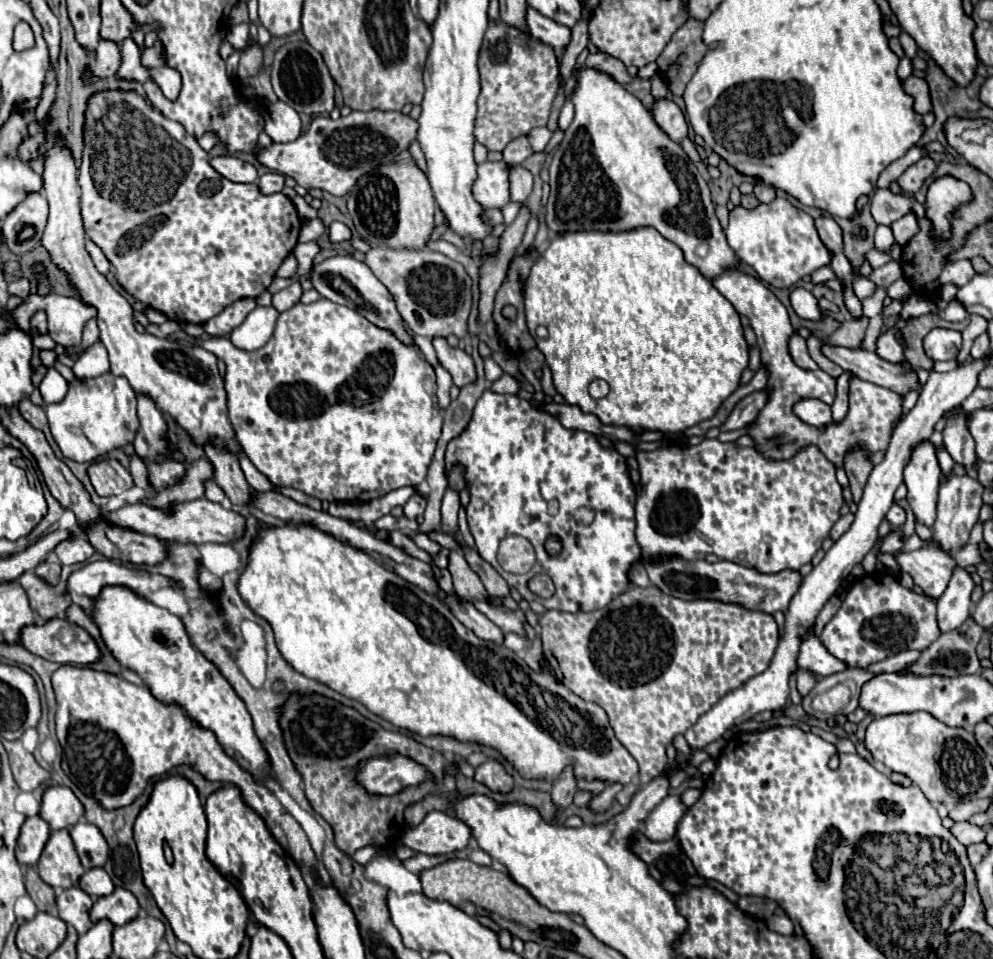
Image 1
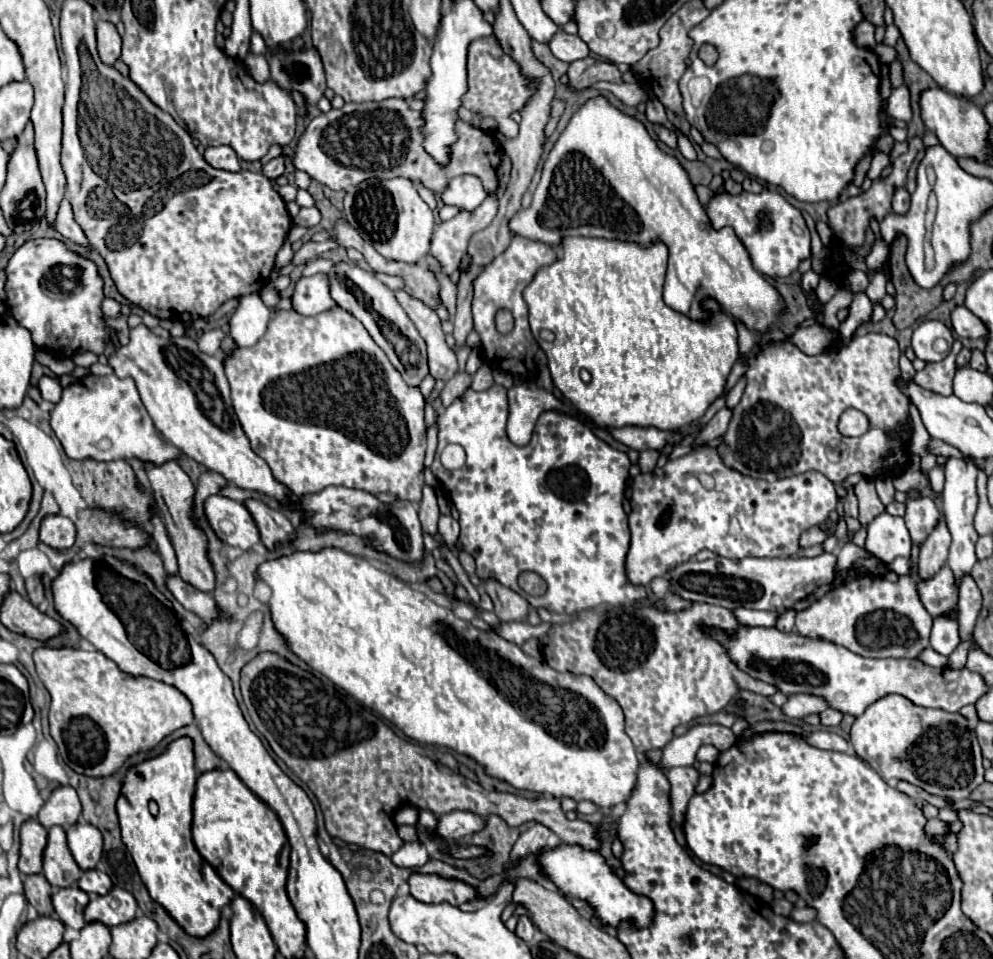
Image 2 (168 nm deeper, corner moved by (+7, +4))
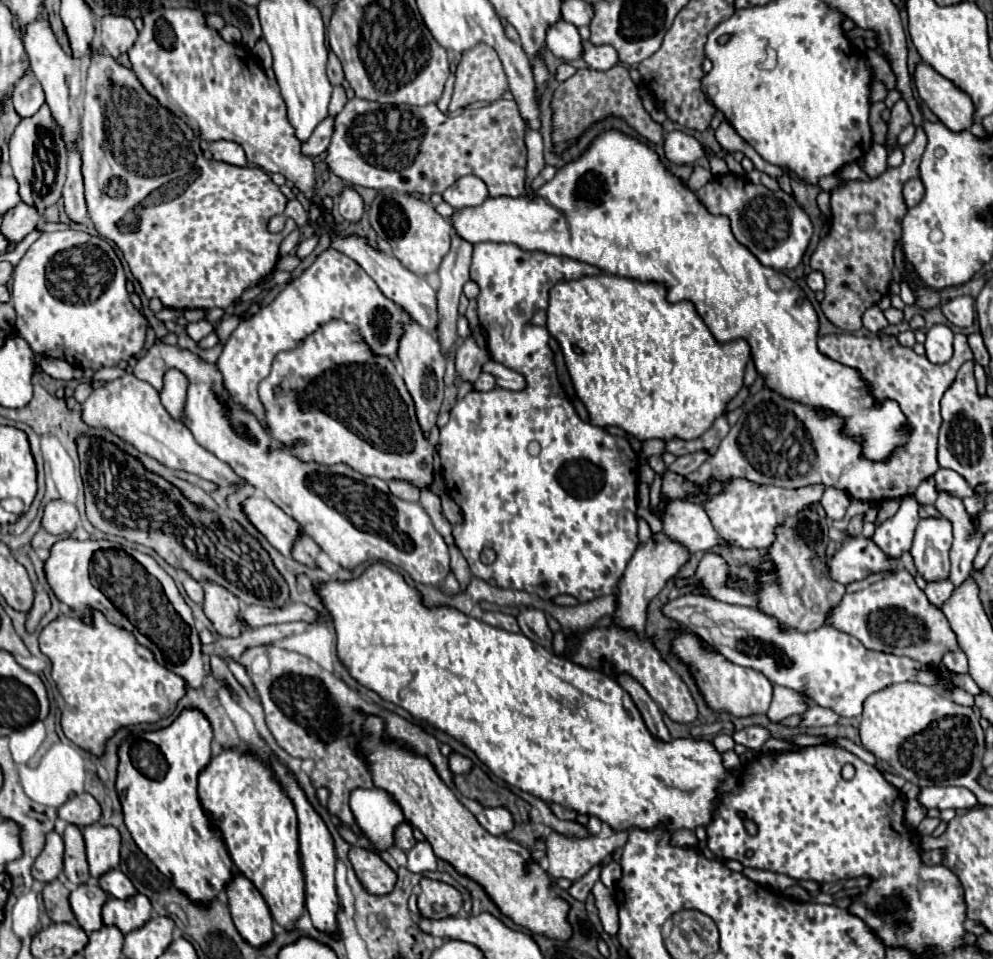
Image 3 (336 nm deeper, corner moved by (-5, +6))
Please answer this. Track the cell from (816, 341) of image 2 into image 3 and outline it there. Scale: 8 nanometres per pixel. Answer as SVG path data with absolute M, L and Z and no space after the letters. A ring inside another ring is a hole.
M915 134L903 148L905 160L901 166L887 168L881 176L871 180L843 180L841 186L831 190L831 226L811 254L809 266L825 276L825 298L821 308L841 330L859 330L863 312L889 292L895 266L893 250L901 238L901 220L907 212L901 188L907 180L919 176L919 162L925 146L925 134Z

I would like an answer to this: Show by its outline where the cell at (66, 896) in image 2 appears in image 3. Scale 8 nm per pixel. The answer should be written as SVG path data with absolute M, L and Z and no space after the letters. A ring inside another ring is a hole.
M97 882L81 884L77 890L71 892L69 902L71 902L73 914L79 922L79 926L87 934L91 934L103 926L101 908L107 902L107 894L101 890L101 886Z

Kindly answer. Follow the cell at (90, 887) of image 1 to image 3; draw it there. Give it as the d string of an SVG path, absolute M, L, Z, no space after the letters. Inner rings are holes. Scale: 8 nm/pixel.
M113 868L113 870L109 870L107 874L103 874L103 876L99 878L99 886L101 886L107 894L111 894L111 896L115 896L115 898L119 898L119 900L125 900L125 898L131 898L131 896L137 894L137 890L135 890L135 886L131 884L131 880L129 880L119 868Z

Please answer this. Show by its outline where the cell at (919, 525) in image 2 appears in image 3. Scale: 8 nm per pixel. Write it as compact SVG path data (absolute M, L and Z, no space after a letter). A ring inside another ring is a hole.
M925 518L919 522L909 552L917 572L925 582L939 582L949 578L951 542L953 530L947 518Z

